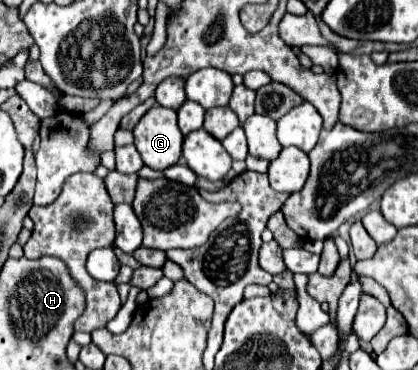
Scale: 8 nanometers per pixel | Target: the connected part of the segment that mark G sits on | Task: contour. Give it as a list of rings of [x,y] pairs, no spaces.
[[[160,105],[152,107],[134,127],[134,145],[144,165],[154,171],[164,171],[180,161],[182,137],[176,111]]]

